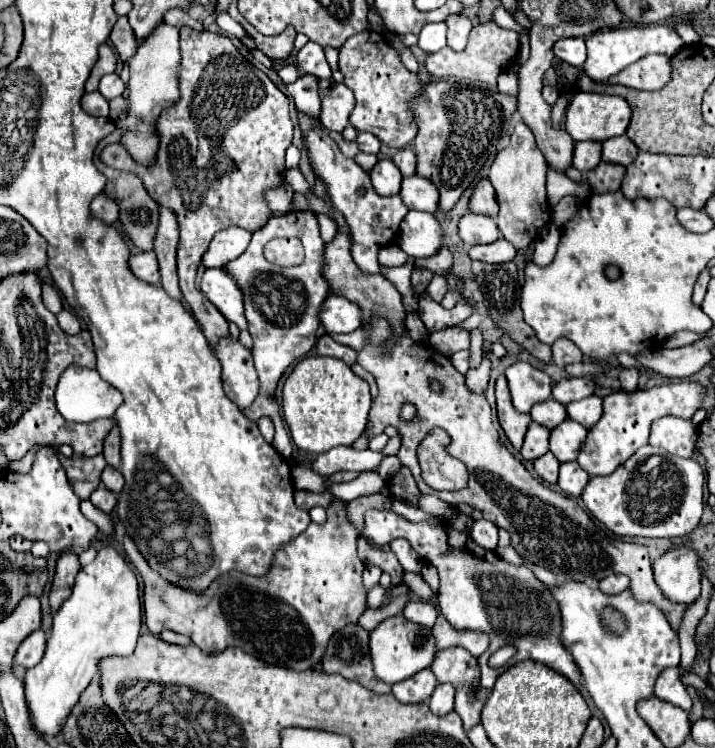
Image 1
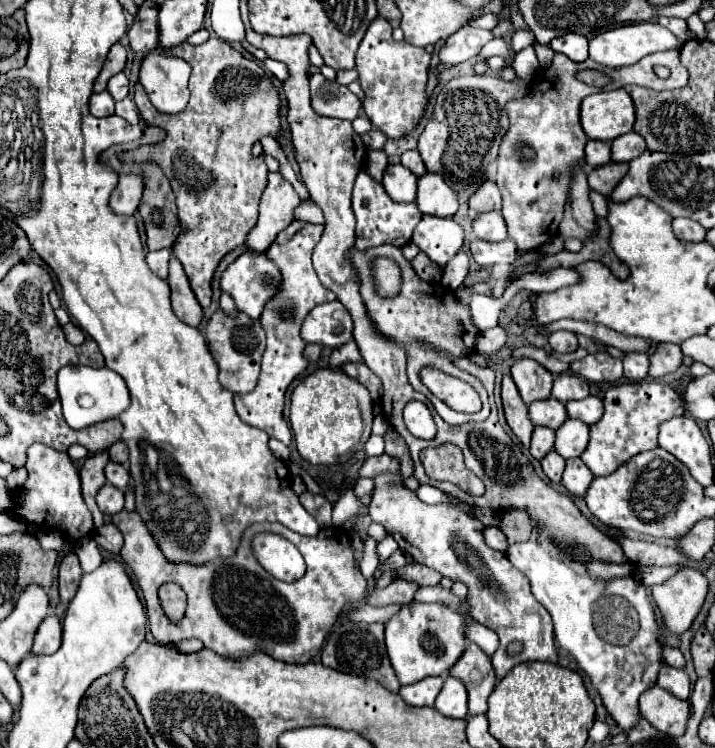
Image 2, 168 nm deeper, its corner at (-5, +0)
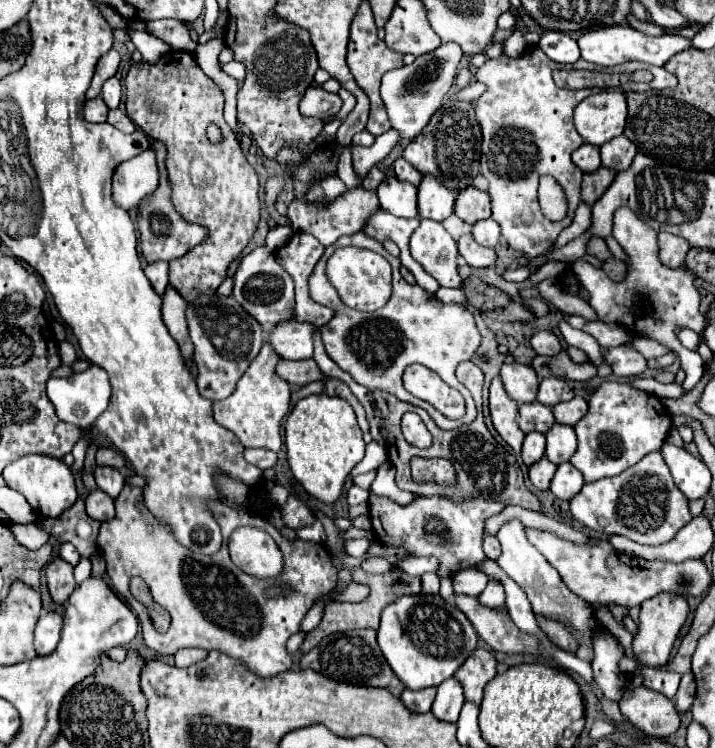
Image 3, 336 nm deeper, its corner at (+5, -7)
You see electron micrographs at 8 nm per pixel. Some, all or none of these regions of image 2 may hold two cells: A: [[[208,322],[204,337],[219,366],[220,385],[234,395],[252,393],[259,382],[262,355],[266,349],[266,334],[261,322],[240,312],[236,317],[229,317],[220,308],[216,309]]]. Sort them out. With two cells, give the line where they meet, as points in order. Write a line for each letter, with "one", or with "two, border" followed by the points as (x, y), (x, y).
A: one

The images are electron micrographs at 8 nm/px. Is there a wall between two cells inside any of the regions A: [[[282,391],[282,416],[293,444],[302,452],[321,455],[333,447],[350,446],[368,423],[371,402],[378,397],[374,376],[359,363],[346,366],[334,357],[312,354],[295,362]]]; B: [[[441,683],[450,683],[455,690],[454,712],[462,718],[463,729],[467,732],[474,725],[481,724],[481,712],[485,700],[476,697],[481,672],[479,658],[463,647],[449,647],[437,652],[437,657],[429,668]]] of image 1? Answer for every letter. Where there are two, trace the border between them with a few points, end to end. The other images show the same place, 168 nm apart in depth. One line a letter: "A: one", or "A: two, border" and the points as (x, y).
A: two, border (350, 366), (367, 383), (372, 400)
B: one

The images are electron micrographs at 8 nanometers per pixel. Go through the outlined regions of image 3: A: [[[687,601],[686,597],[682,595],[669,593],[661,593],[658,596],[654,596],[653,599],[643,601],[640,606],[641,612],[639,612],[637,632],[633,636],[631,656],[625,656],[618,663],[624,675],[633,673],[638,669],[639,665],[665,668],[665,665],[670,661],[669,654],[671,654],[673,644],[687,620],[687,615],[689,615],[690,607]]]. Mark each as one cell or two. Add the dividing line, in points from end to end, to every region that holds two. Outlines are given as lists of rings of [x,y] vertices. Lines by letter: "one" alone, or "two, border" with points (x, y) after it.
A: one

